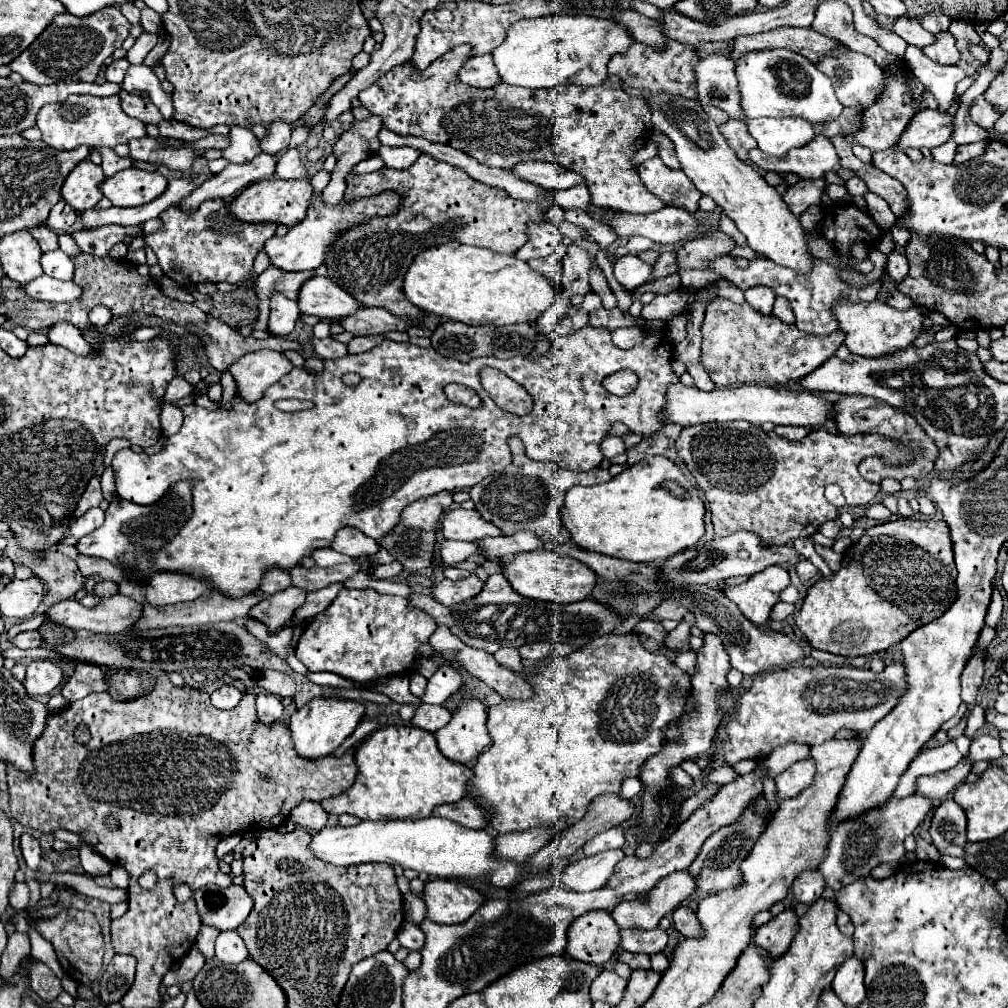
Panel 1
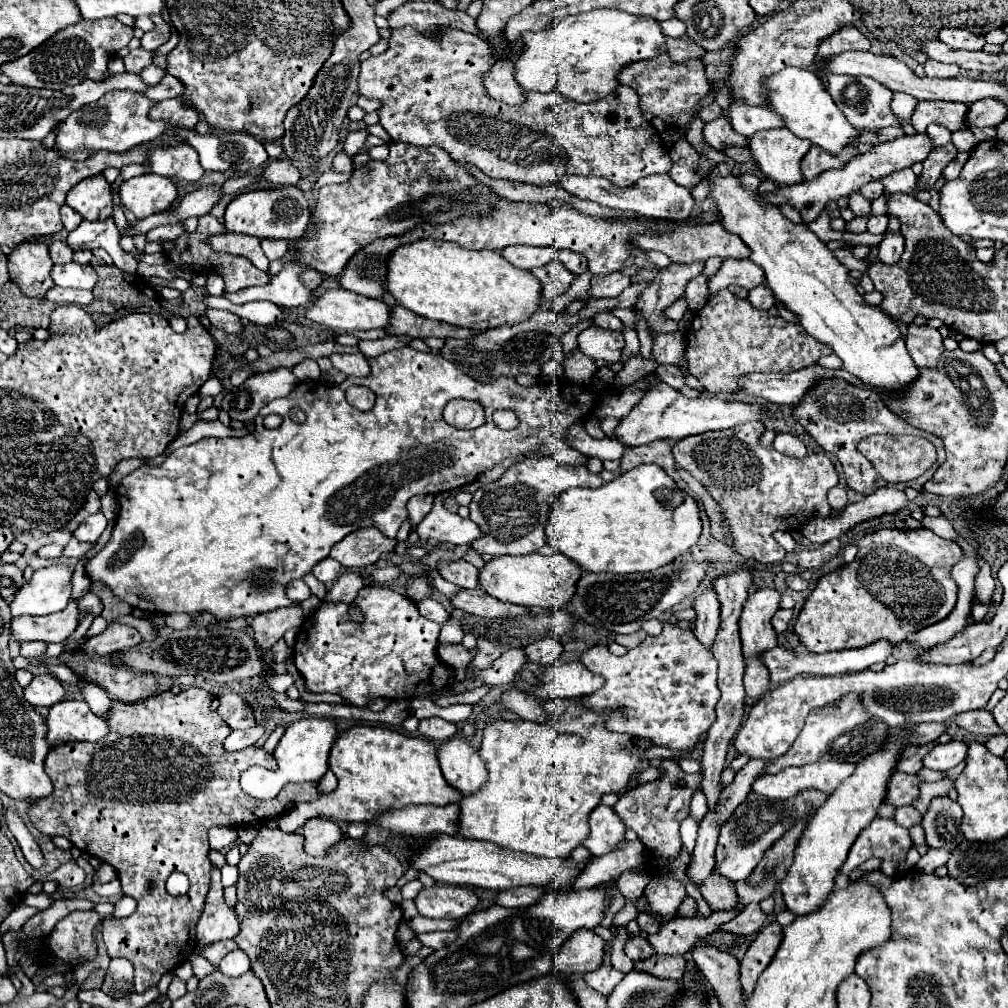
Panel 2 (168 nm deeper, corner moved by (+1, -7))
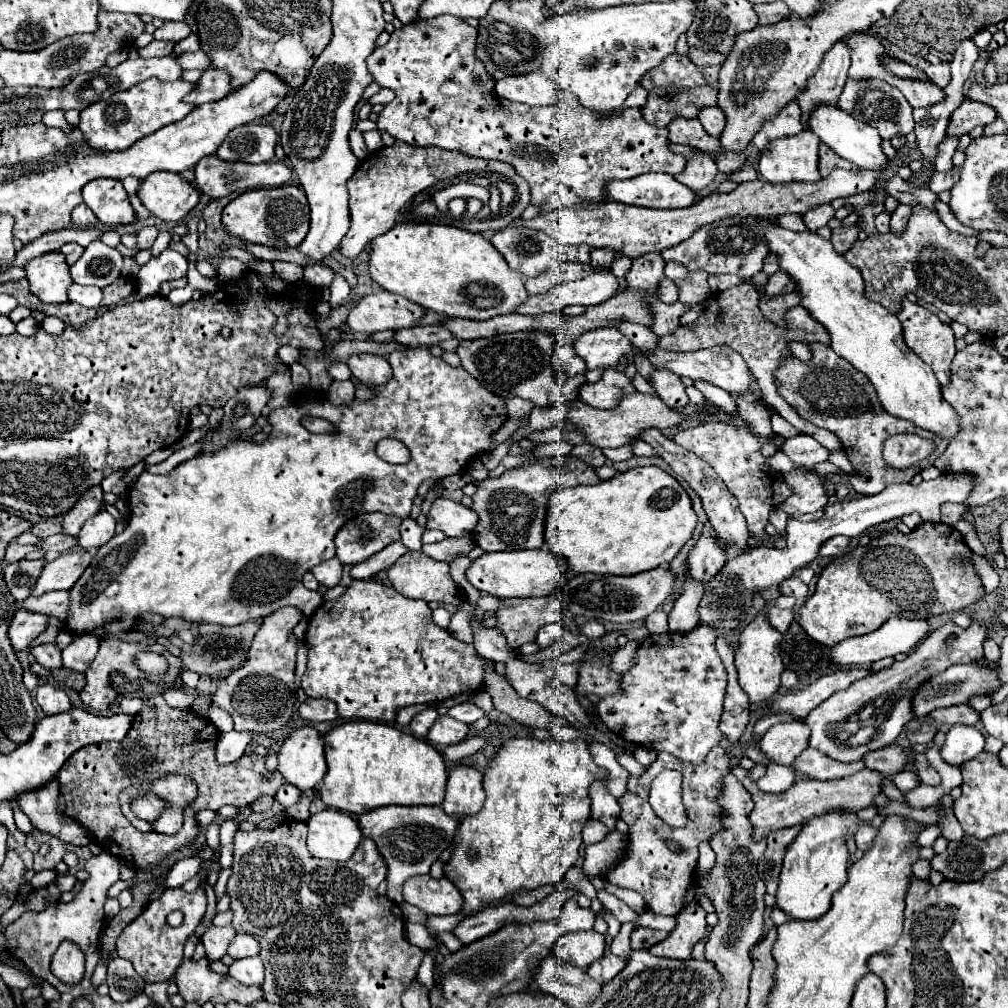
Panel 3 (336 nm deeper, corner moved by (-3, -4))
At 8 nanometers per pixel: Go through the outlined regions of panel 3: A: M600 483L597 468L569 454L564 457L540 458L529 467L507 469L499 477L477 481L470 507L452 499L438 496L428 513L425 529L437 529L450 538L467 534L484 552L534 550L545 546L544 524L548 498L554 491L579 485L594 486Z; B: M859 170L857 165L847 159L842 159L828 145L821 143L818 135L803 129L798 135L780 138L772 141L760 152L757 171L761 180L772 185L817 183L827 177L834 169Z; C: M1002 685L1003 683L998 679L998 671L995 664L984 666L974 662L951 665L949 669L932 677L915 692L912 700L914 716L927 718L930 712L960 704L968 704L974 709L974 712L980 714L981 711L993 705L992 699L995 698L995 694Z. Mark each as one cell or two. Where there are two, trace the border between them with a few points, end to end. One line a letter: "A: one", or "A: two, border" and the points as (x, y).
A: two, border (470, 508), (477, 514), (477, 522), (470, 534)
B: two, border (821, 143), (818, 146), (818, 171), (822, 177)
C: two, border (994, 694), (992, 692), (975, 693), (967, 703)

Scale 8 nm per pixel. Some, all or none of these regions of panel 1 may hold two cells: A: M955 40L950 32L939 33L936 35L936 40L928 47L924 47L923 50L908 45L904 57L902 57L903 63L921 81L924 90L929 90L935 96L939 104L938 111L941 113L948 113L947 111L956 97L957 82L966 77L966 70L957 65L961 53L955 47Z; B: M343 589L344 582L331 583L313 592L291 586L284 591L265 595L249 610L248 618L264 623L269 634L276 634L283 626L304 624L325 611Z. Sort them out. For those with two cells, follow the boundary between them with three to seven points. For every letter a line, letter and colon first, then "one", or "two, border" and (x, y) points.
A: two, border (923, 50), (927, 56), (938, 64), (956, 65)
B: two, border (306, 592), (302, 605), (294, 613), (289, 624)

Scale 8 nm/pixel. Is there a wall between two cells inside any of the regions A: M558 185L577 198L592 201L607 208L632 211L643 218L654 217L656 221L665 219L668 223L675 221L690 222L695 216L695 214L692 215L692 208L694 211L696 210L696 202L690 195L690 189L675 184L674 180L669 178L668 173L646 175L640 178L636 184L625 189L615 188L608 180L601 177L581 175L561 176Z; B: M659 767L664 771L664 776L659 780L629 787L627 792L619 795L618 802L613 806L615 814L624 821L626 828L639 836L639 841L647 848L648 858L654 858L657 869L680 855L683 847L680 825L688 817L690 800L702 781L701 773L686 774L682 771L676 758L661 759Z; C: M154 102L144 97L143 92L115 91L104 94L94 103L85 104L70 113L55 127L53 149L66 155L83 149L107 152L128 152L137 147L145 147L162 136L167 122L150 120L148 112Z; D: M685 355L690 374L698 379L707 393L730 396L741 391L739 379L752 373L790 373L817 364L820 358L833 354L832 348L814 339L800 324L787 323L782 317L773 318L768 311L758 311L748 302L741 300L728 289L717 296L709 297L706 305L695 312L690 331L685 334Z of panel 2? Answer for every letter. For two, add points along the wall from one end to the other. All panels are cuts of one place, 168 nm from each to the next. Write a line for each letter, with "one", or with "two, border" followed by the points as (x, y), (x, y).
A: one
B: one
C: one
D: one

